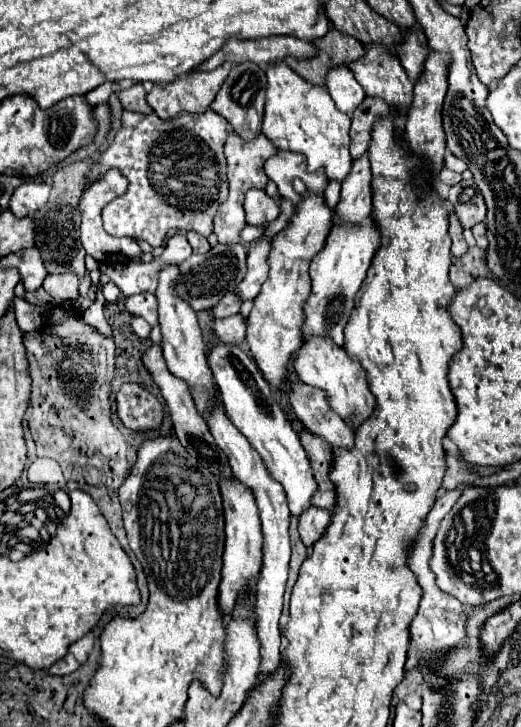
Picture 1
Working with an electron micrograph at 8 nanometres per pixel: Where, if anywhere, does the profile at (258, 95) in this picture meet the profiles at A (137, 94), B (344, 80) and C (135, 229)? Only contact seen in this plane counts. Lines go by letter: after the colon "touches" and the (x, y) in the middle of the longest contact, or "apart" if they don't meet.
A: apart
B: apart
C: touches (221, 117)

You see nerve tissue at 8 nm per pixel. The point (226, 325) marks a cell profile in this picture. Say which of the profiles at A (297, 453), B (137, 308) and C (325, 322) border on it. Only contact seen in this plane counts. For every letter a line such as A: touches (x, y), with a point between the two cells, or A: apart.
A: touches (230, 344)
B: apart
C: apart

